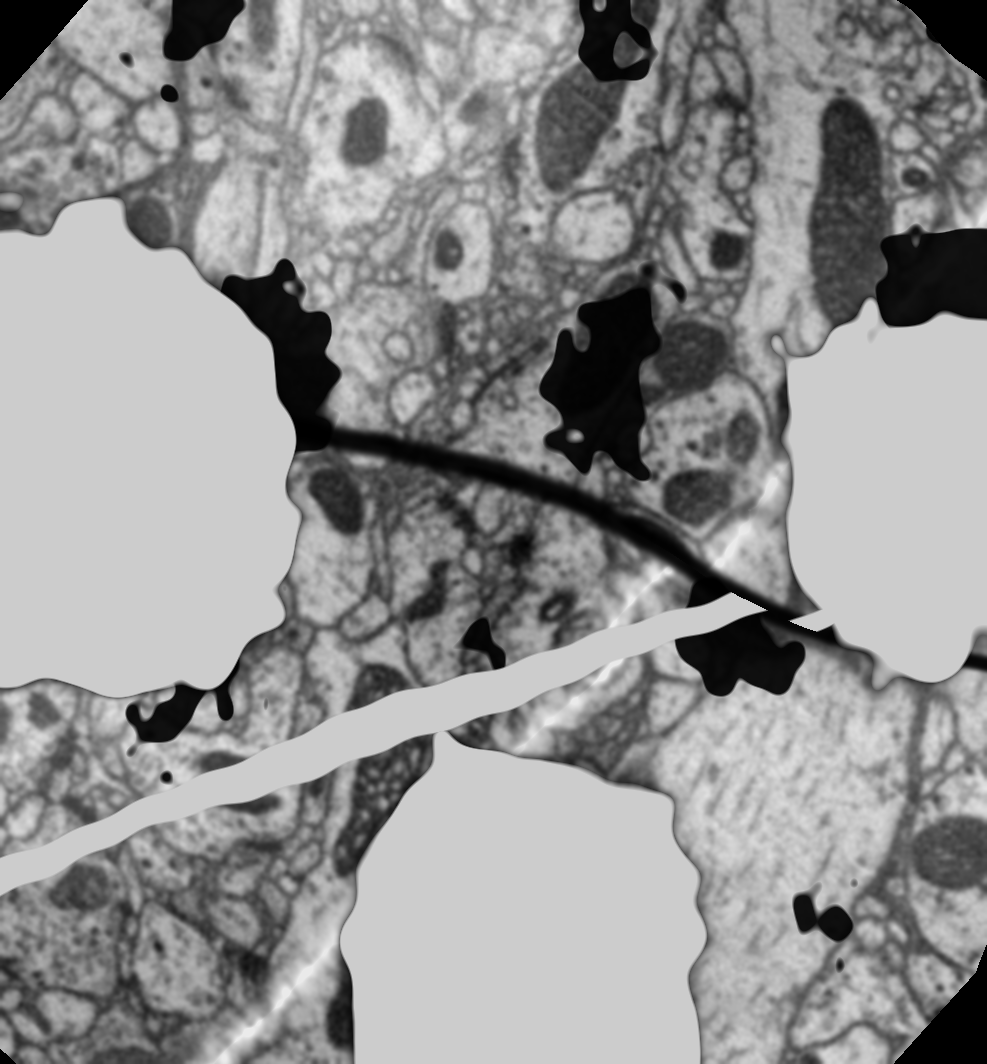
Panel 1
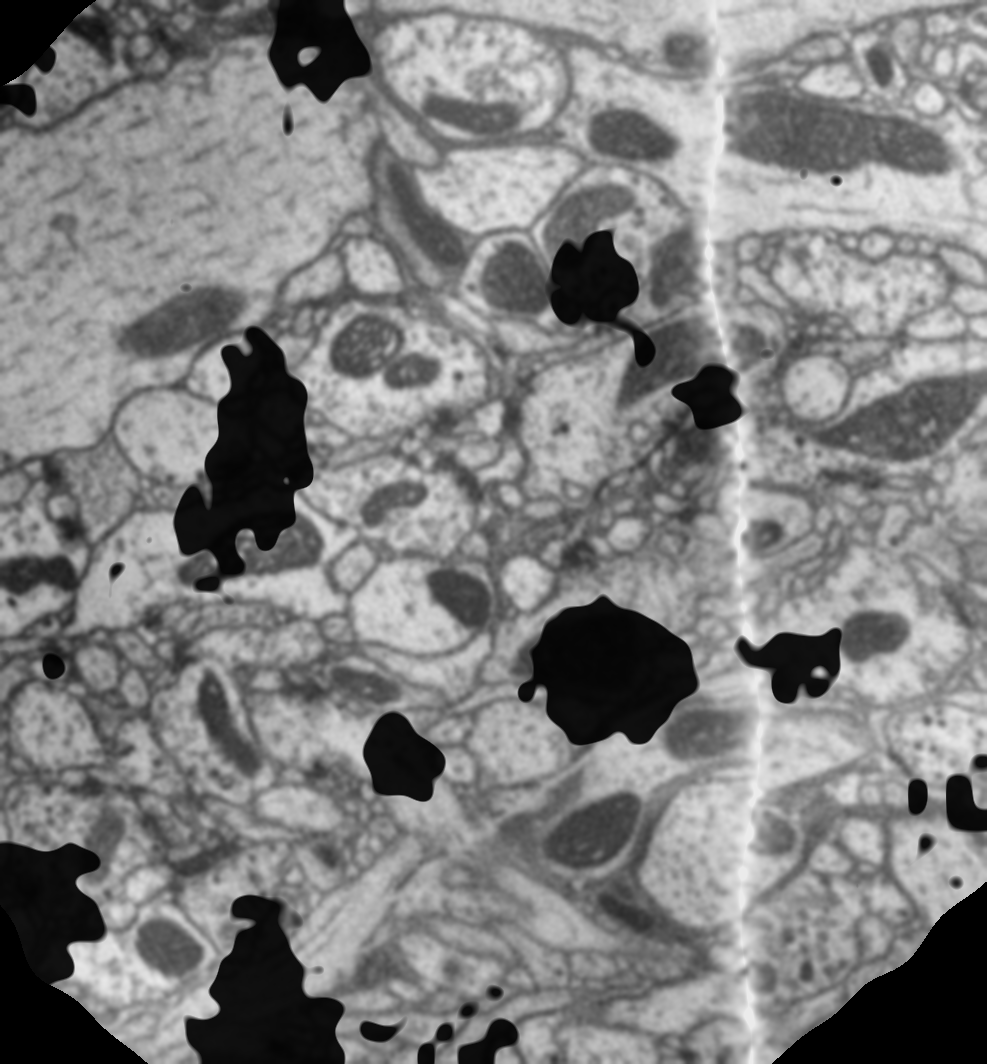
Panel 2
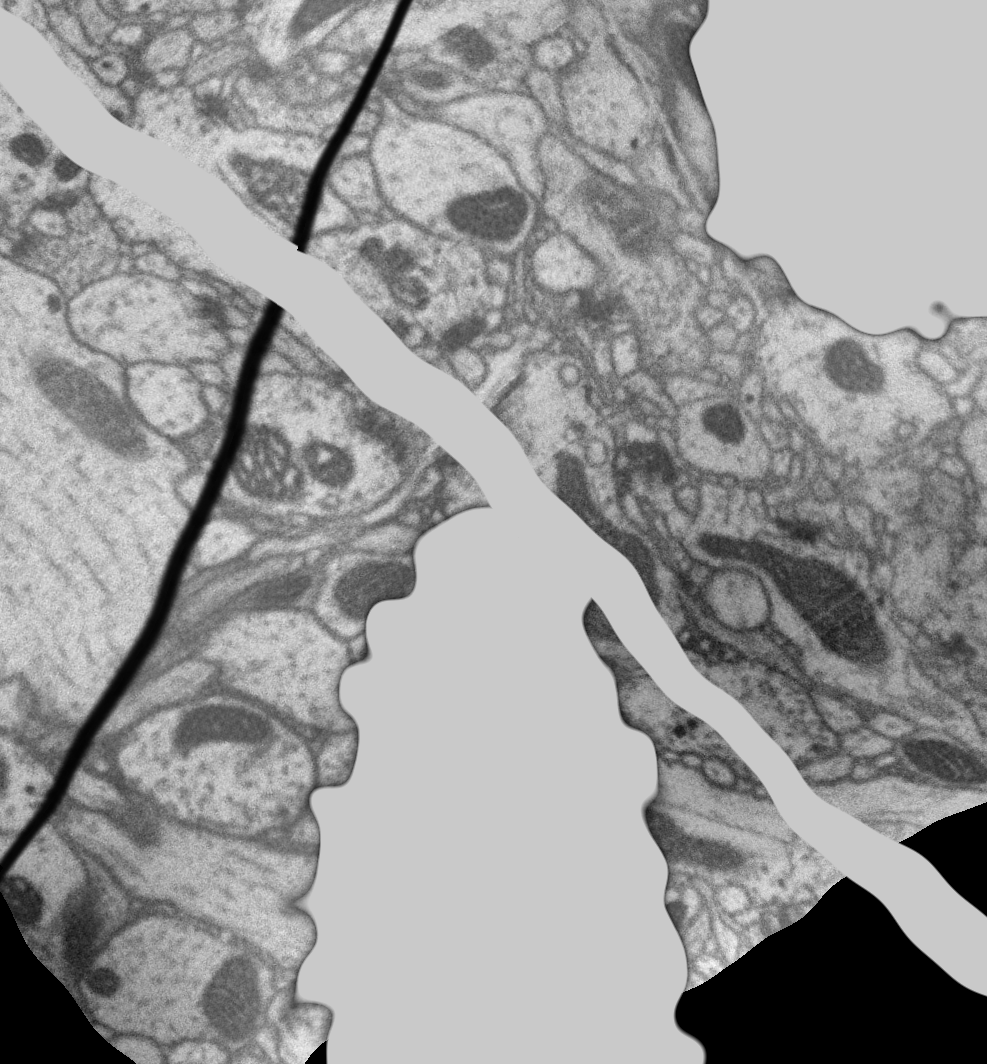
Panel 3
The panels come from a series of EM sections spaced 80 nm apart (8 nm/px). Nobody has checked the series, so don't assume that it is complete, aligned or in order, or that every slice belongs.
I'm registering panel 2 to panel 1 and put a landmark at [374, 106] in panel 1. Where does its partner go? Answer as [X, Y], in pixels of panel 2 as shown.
[904, 625]

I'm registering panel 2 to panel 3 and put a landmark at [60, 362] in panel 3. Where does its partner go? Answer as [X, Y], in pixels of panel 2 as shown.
[125, 361]

